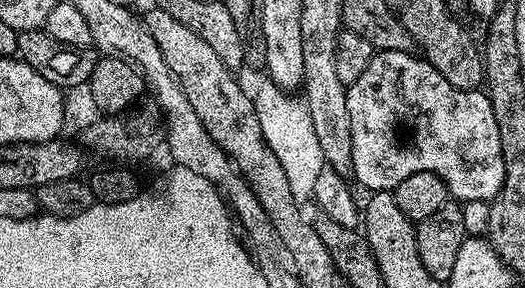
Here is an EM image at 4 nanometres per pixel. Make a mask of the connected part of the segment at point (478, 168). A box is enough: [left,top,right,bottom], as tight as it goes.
[346,50,506,203]

